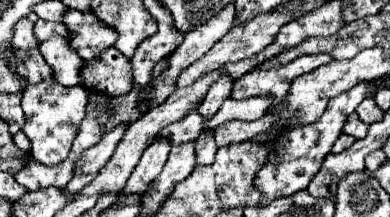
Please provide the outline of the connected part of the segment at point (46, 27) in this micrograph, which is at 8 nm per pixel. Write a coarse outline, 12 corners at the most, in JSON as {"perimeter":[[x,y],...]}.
{"perimeter":[[39,19],[35,23],[37,41],[53,37],[57,25],[51,21]]}

